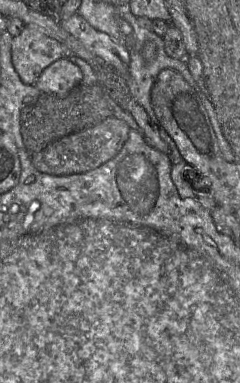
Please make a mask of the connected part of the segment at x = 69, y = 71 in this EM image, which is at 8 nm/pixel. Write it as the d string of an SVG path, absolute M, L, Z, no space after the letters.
M68 58L59 59L43 70L34 84L44 94L64 95L81 84L82 71Z

